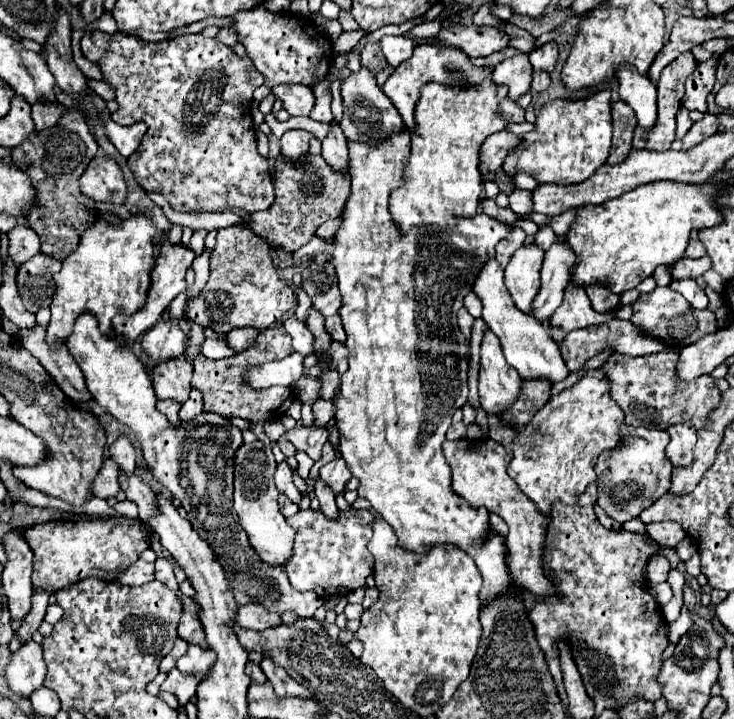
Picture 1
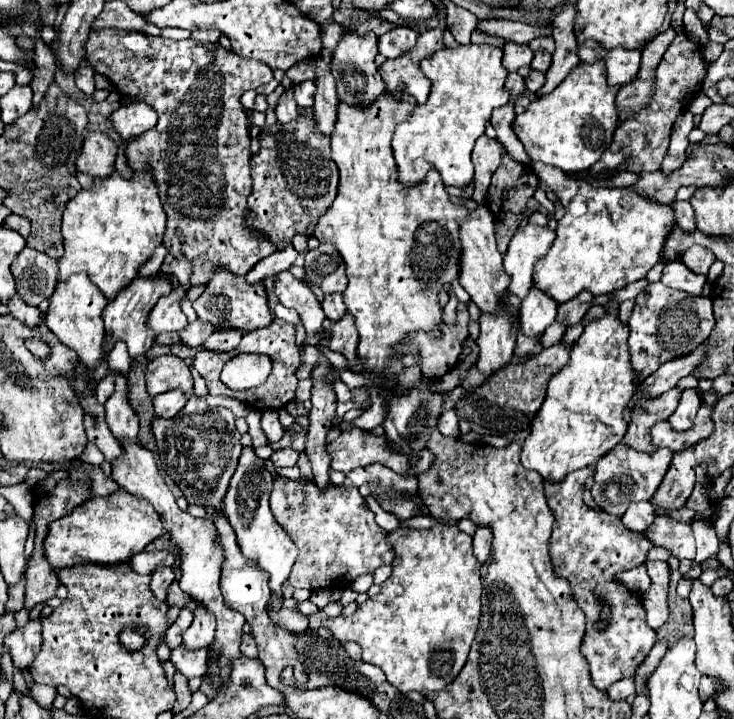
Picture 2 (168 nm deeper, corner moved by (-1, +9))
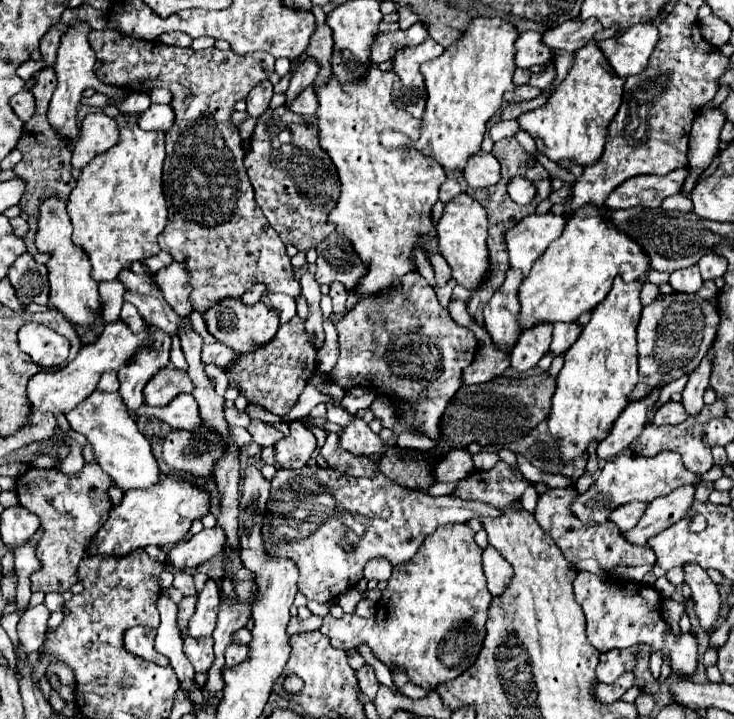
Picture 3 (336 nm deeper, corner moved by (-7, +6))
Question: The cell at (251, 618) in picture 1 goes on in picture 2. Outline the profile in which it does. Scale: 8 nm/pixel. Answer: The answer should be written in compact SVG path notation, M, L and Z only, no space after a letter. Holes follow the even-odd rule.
M269 610L269 618L273 620L273 624L277 624L285 630L303 632L309 626L309 620L305 620L303 616L299 616L297 612L291 612L291 610Z

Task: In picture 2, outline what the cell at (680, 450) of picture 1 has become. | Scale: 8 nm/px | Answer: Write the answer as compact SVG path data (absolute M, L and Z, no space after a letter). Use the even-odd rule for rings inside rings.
M683 390L683 398L677 406L677 410L671 414L669 424L677 432L685 432L695 424L695 416L699 410L699 394L697 390Z

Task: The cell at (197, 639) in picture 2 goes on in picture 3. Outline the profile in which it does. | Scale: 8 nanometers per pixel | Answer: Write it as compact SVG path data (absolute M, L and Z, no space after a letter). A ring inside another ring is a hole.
M209 579L203 591L197 595L195 613L189 619L189 635L209 637L217 625L217 605L219 605L219 587Z

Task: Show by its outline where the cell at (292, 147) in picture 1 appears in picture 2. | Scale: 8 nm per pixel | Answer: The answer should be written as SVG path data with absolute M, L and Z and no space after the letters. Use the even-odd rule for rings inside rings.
M287 92L287 94L283 94L279 98L279 106L277 106L275 114L277 114L279 124L289 124L289 122L293 122L293 120L299 118L299 108L297 108L291 92Z

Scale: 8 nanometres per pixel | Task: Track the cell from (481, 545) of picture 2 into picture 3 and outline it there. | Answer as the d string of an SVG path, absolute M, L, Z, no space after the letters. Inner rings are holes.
M491 545L483 551L483 571L487 577L487 589L493 595L503 593L507 589L509 579L513 577L513 567Z

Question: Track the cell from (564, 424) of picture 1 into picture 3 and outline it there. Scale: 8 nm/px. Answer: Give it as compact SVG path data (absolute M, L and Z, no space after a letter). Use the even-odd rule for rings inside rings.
M621 277L613 281L609 297L591 313L591 321L583 327L579 339L565 353L563 369L557 377L553 407L549 417L549 433L561 441L563 461L571 461L587 451L591 441L601 441L613 421L627 407L627 395L637 385L637 345L635 329L641 317L641 283L625 283Z

